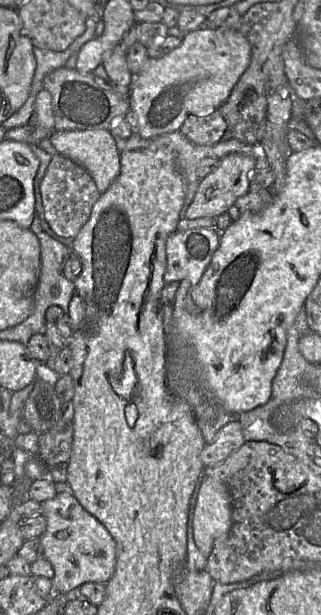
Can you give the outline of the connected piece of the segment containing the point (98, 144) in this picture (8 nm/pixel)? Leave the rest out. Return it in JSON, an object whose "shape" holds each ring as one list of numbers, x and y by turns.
{"shape":[[54,130,49,140,55,150,83,166,95,181,100,193,104,193,114,182,120,172,120,152,114,136,109,130]]}

